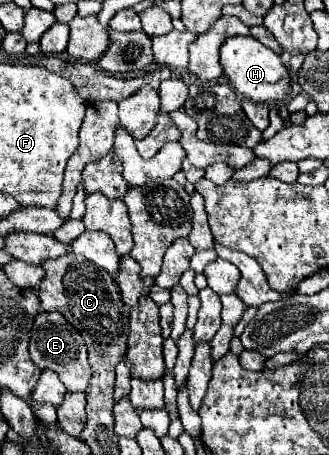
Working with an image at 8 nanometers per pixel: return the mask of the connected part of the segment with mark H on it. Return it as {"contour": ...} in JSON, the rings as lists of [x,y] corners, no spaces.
{"contour":[[[231,37],[221,47],[221,67],[233,89],[251,101],[281,101],[289,89],[289,73],[279,55],[253,37]]]}

